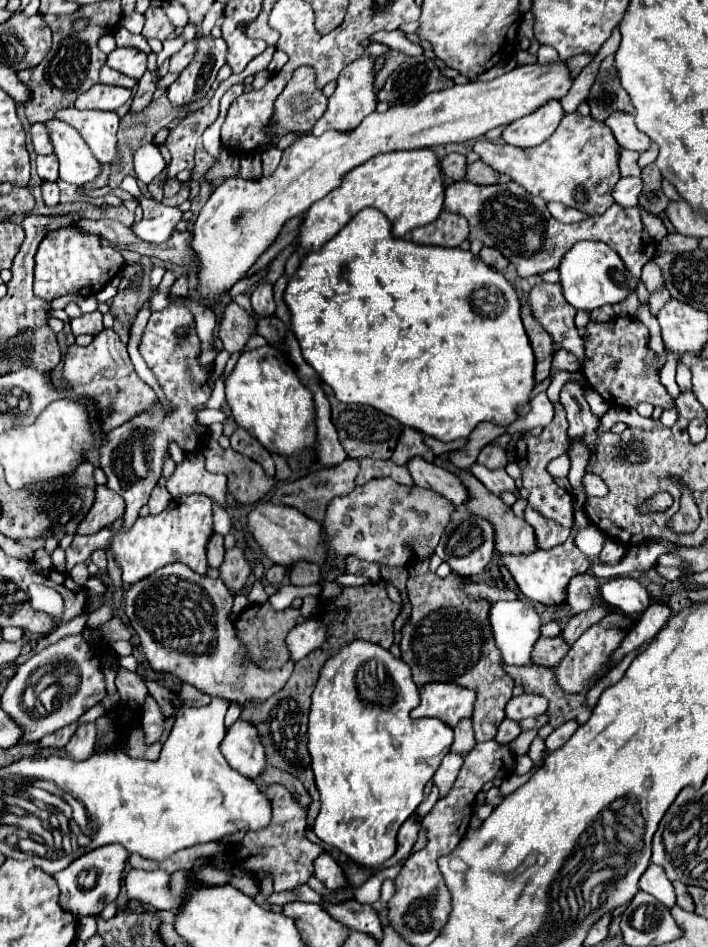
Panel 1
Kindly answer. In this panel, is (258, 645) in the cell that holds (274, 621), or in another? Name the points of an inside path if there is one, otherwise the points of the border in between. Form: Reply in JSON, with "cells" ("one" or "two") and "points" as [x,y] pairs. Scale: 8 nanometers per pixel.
{"cells":"one","points":[[269,635]]}

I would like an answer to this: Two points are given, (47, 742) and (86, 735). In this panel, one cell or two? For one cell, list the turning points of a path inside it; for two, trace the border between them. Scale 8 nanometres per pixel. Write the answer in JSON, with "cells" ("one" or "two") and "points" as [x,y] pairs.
{"cells":"two","points":[[64,749],[64,747],[69,743],[69,740],[73,737],[73,734],[75,734],[77,728],[80,725]]}

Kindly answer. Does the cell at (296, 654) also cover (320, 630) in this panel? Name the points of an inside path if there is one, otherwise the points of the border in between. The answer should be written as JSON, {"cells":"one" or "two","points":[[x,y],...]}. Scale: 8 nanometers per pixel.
{"cells":"one","points":[[311,644]]}

